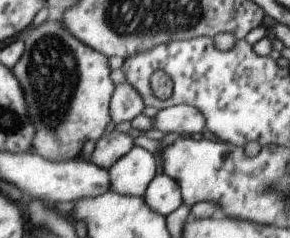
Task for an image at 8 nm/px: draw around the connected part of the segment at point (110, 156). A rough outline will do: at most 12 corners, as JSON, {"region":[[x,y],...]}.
{"region":[[113,130],[96,142],[89,161],[110,170],[135,139]]}

